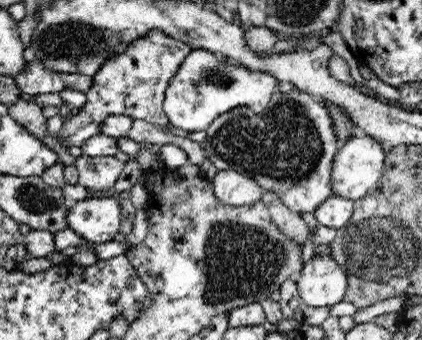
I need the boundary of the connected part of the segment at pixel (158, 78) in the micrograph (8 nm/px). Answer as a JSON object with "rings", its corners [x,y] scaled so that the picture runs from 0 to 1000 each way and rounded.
{"rings":[[[365,88],[351,94],[344,112],[325,115],[291,150],[287,162],[258,168],[225,221],[220,221],[220,253],[204,271],[206,306],[187,324],[180,341],[156,353],[147,382],[133,400],[133,412],[149,435],[192,432],[194,421],[218,397],[237,391],[237,368],[256,338],[301,338],[313,350],[339,350],[353,362],[379,371],[396,368],[400,347],[386,326],[391,268],[400,259],[400,232],[410,232],[422,197],[429,197],[434,174],[448,162],[455,138],[415,115],[396,112],[386,94]]]}

